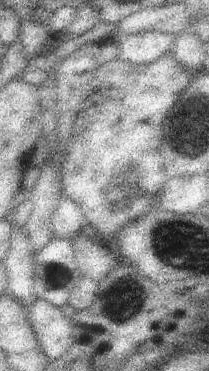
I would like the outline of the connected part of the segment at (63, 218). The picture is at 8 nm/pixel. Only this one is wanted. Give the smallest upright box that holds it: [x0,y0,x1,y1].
[51,193,87,239]

